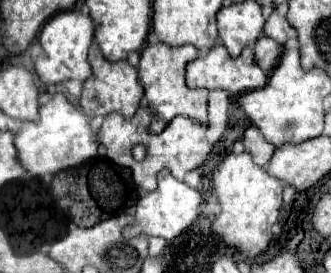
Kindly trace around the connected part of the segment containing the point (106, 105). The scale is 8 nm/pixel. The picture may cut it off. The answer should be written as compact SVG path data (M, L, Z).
M92 43L92 47L90 47L88 63L92 67L92 75L90 75L90 79L84 81L84 87L82 87L82 97L80 97L82 111L88 117L120 113L130 119L136 113L136 109L140 107L140 99L144 97L144 89L140 87L140 81L138 81L138 69L132 67L128 61L116 61L116 63L106 61L96 43Z

